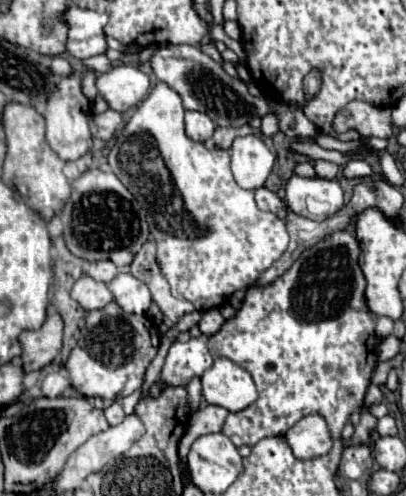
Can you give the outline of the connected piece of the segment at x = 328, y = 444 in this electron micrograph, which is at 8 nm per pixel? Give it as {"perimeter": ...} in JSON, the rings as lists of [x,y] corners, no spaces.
{"perimeter":[[[320,415],[302,417],[286,435],[292,453],[296,459],[312,459],[326,455],[332,449],[332,439],[326,427],[326,421]]]}

